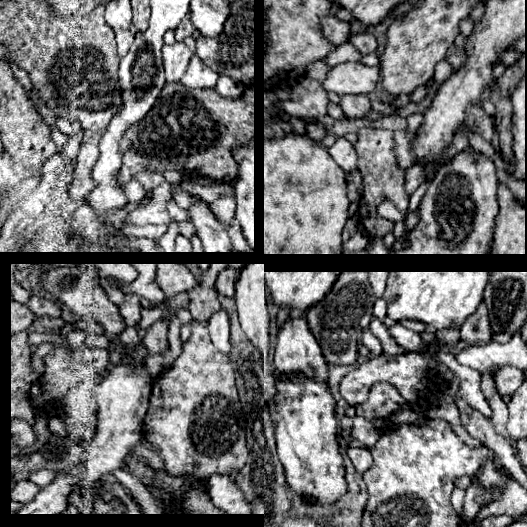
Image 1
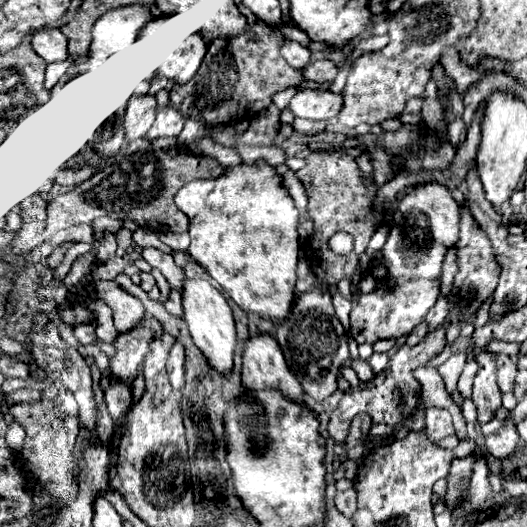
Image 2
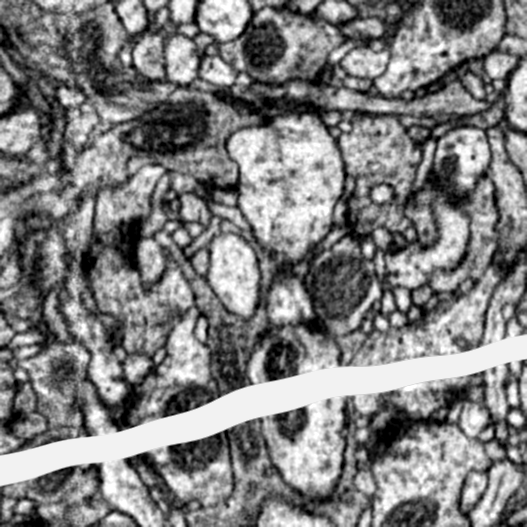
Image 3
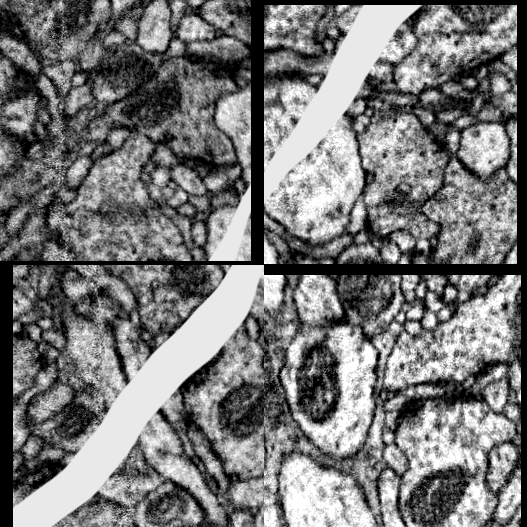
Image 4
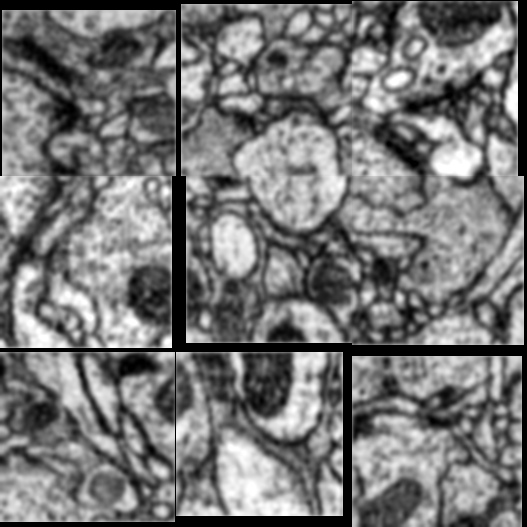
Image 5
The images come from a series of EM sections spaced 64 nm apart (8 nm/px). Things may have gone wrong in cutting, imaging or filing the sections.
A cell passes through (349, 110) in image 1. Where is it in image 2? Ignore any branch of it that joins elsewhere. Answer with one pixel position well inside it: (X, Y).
(306, 127)

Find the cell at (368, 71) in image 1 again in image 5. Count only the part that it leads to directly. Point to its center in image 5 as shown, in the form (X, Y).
(363, 59)

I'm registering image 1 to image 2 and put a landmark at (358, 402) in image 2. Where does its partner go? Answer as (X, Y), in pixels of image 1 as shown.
(379, 372)

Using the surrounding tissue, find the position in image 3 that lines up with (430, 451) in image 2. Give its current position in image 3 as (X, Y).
(463, 441)

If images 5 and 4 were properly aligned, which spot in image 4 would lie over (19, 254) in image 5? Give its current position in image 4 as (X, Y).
(17, 239)

